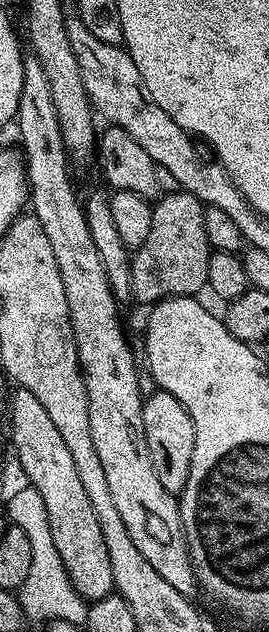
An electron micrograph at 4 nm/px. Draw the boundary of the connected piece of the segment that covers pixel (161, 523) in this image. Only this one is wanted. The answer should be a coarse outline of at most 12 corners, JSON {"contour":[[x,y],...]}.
{"contour":[[24,59],[28,204],[56,254],[88,426],[136,550],[196,592],[148,455],[118,317],[48,74]]}

